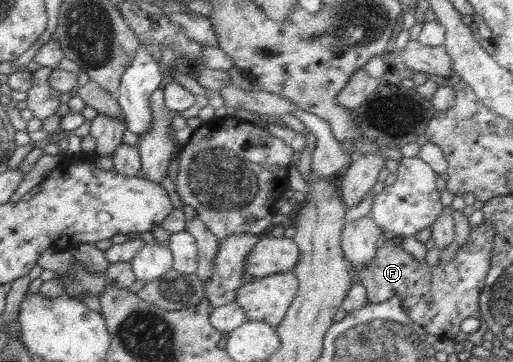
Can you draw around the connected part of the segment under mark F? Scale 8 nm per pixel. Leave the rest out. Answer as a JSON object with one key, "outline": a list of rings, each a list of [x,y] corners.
{"outline":[[[485,220],[470,231],[467,243],[458,249],[456,257],[452,261],[448,263],[440,261],[438,266],[428,265],[425,260],[417,261],[412,255],[404,251],[402,246],[393,245],[390,241],[382,241],[375,252],[374,258],[359,271],[352,271],[351,277],[354,282],[358,282],[364,286],[369,303],[384,302],[385,300],[398,297],[401,300],[404,312],[410,317],[410,320],[420,325],[432,339],[447,339],[456,344],[462,344],[462,342],[468,340],[474,345],[481,345],[484,334],[489,330],[487,323],[482,322],[479,330],[474,332],[474,334],[462,332],[460,324],[462,324],[465,318],[480,318],[479,294],[484,288],[491,258],[493,258],[491,250],[494,233],[494,227]]]}

